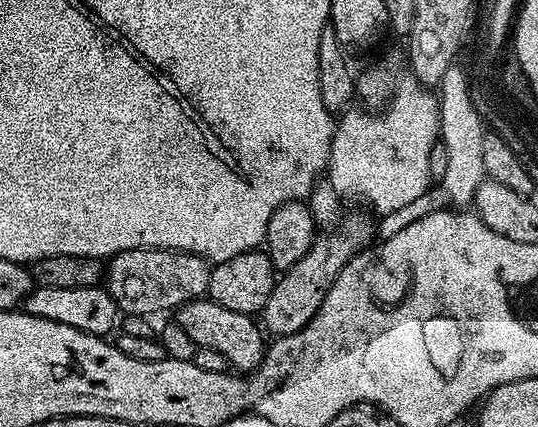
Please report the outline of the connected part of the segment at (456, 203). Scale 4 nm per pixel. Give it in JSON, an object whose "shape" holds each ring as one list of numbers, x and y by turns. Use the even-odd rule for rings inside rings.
{"shape":[[455,64,450,65,439,84,440,142,449,154,448,170,439,179,439,183,428,188,421,194,420,198,413,199,407,206,402,206,400,210,380,216,379,229,377,225,377,235,380,240,392,238,393,235,397,235,398,231,409,226,410,223,415,223,417,219,433,214,437,210,459,209,468,206,474,200,477,187,485,179,484,159,481,156,485,125,474,107,468,82,461,77,459,68]]}

